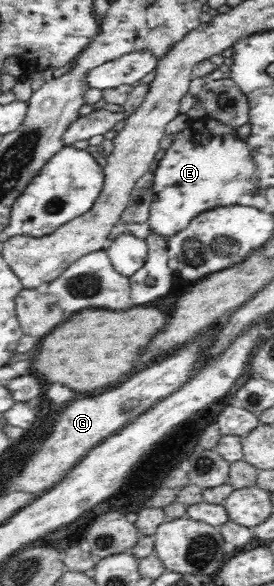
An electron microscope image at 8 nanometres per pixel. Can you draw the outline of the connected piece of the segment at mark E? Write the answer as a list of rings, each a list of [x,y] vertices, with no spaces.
[[[208,117],[188,119],[185,128],[173,134],[172,139],[154,172],[154,196],[147,219],[150,233],[162,237],[167,244],[202,211],[235,205],[242,195],[254,195],[254,183],[251,183],[254,163],[248,155],[247,144],[237,137],[235,129]]]

